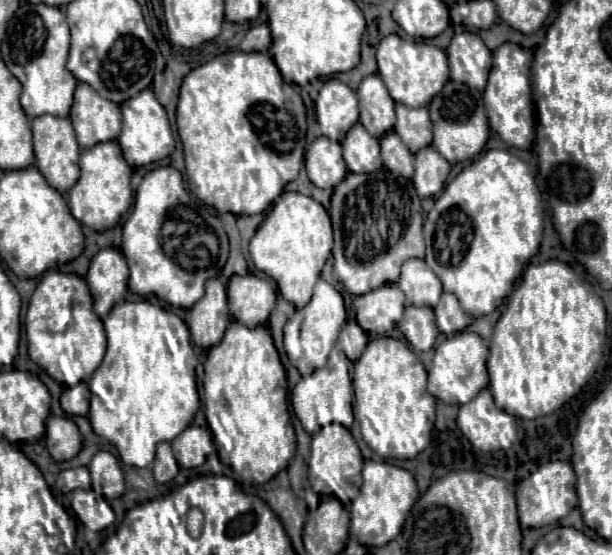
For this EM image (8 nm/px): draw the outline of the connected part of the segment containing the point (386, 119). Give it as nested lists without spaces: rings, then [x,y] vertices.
[[[378,73],[362,79],[358,87],[358,99],[360,99],[360,123],[368,129],[368,133],[372,133],[374,137],[382,137],[394,127],[396,123],[394,101]]]

